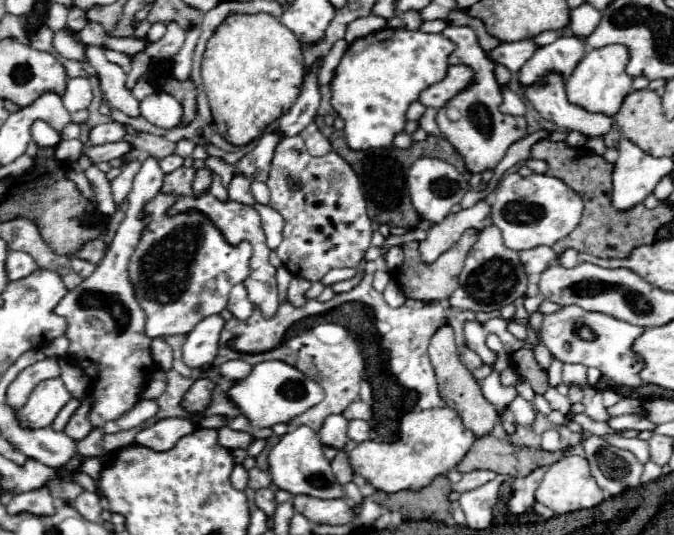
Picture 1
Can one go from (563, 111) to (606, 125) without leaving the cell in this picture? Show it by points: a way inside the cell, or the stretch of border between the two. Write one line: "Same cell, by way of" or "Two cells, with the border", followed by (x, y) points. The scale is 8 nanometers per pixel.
Same cell, by way of (585, 124)

